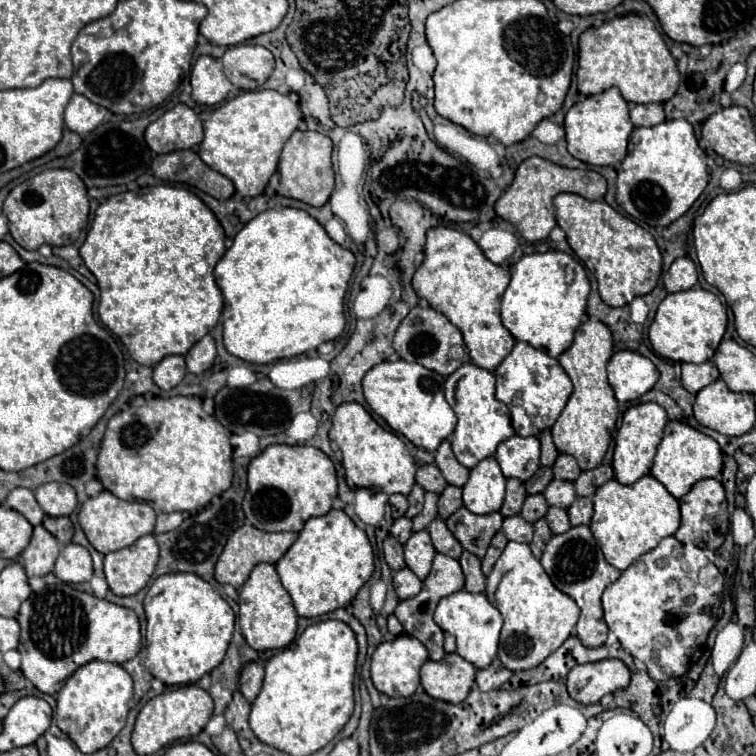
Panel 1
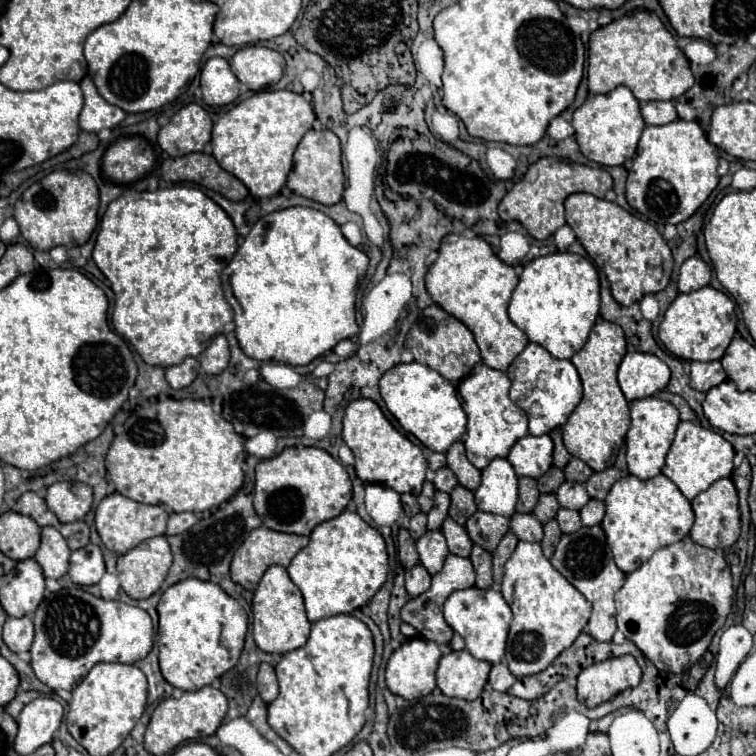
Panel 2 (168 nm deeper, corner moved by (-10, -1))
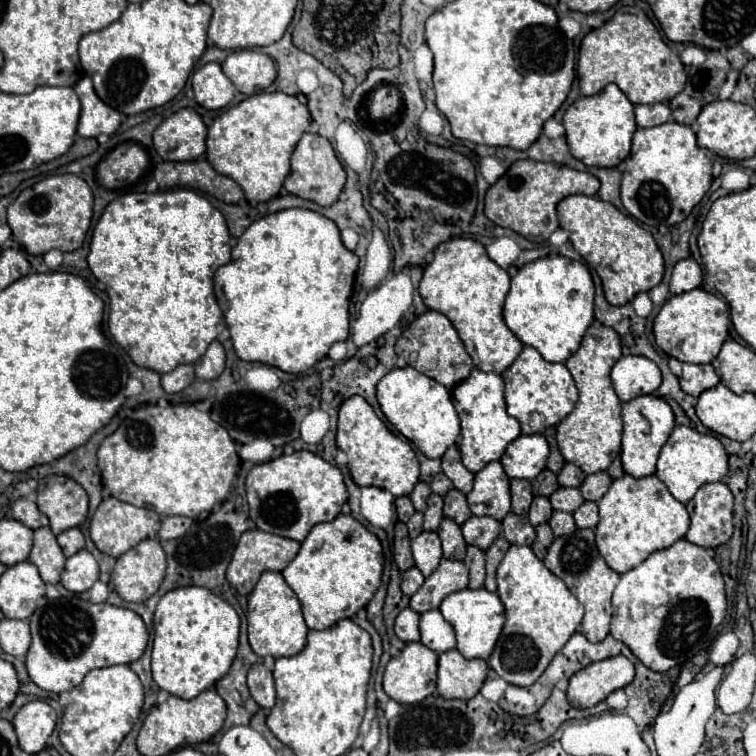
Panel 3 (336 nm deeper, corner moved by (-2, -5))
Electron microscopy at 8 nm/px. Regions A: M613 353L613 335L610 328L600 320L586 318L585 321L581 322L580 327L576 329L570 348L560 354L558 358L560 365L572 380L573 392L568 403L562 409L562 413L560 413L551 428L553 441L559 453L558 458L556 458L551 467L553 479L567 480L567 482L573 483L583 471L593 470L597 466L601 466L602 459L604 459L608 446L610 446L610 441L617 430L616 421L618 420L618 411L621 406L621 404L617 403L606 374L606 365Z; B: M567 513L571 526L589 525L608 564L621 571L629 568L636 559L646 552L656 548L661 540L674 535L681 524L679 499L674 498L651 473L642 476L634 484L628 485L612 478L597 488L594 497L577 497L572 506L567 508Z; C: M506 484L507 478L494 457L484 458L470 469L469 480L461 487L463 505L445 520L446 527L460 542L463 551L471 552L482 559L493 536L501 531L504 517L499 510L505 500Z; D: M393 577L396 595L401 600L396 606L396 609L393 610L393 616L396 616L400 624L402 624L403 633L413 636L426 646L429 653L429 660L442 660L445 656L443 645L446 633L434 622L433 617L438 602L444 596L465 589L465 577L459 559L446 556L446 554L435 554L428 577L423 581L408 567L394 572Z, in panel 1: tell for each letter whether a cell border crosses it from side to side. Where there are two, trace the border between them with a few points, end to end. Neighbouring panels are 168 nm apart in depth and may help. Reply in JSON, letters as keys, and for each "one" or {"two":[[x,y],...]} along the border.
{"A":{"two":[[559,453],[568,453],[583,470]]},"B":{"two":[[593,497],[593,513],[589,525]]},"C":{"two":[[462,505],[469,511],[479,514],[498,511]]},"D":{"two":[[423,581],[418,593],[401,600]]}}

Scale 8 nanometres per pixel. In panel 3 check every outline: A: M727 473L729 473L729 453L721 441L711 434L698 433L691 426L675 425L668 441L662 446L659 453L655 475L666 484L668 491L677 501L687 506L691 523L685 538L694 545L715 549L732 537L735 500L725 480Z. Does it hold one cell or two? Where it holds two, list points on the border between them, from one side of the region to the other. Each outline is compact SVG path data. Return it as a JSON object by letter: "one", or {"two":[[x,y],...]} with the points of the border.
{"A":{"two":[[724,480],[706,482],[686,504]]}}

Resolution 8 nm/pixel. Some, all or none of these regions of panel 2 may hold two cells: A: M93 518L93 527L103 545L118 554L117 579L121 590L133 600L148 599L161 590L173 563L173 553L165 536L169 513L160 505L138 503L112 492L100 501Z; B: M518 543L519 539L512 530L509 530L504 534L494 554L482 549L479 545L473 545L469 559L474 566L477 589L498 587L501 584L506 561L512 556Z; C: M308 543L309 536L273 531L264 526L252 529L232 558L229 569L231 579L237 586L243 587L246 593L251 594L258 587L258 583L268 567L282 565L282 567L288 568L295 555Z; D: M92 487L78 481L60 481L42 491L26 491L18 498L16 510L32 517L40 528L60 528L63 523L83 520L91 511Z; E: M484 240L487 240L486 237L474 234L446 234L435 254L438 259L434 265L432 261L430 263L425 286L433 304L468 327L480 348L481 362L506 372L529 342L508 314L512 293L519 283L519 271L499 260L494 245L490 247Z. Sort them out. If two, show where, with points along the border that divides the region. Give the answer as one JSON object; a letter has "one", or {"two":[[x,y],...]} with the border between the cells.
{"A":{"two":[[164,535],[159,534],[147,538],[118,556]]},"B":{"two":[[493,554],[492,583],[494,586]]},"C":"one","D":{"two":[[44,493],[47,507],[61,523]]},"E":"one"}

